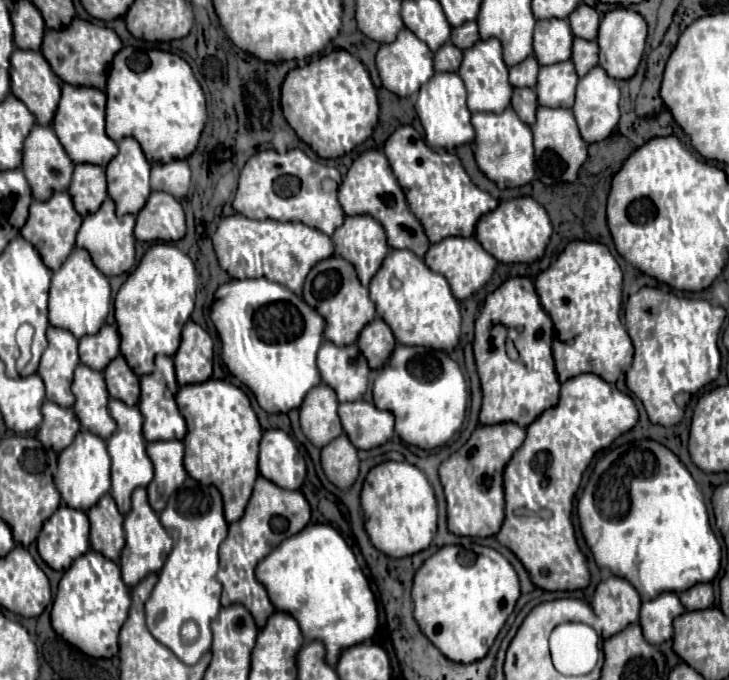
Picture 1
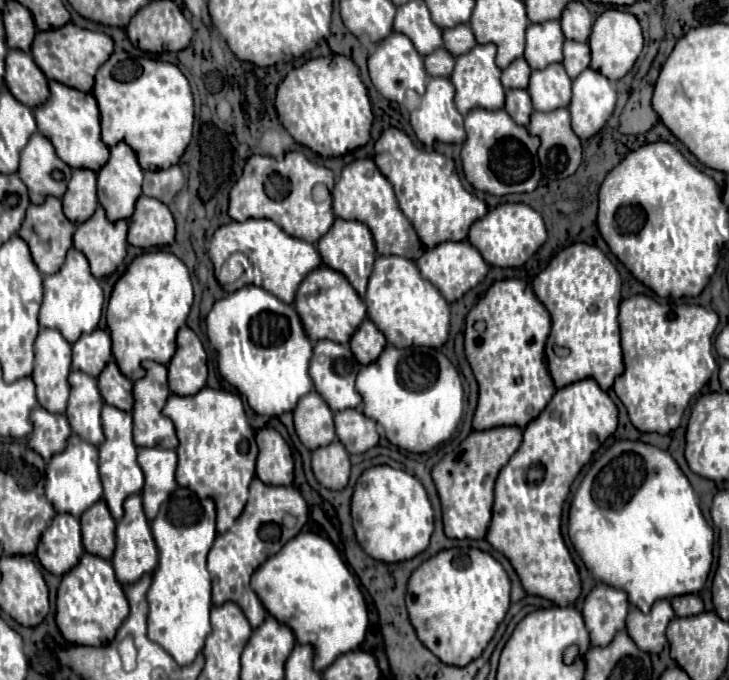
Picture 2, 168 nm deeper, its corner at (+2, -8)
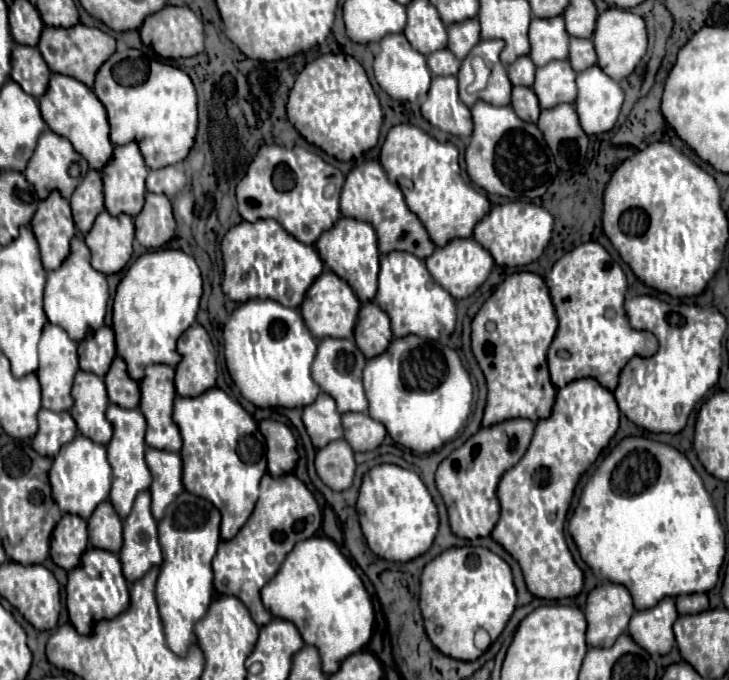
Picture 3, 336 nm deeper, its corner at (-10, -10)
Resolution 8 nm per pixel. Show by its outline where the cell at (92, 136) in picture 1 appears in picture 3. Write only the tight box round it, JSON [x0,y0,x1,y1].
[38,74,112,170]

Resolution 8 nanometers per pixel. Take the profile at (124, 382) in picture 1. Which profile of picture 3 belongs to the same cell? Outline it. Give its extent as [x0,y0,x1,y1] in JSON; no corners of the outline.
[104,356,140,408]

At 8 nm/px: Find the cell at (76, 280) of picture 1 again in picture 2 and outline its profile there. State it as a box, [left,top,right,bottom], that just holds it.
[40,248,104,344]

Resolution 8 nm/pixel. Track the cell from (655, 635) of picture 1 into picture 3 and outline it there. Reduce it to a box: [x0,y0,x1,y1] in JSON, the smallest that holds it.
[628,598,678,656]

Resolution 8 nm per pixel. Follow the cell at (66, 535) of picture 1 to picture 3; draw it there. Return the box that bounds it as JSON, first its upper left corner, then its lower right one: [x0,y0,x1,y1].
[50,514,88,570]

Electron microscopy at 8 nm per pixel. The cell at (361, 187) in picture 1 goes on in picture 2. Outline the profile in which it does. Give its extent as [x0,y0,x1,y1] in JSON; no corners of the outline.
[332,158,424,262]

